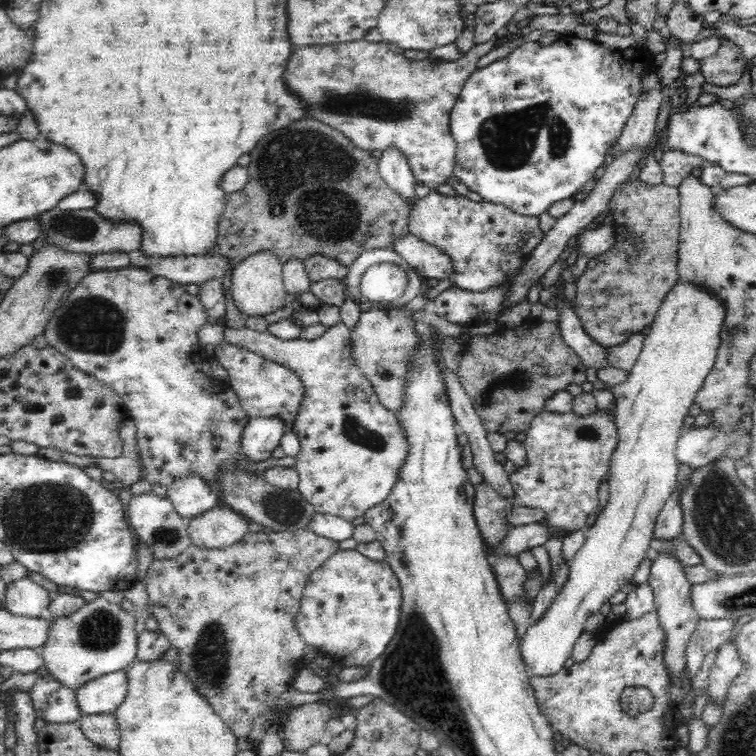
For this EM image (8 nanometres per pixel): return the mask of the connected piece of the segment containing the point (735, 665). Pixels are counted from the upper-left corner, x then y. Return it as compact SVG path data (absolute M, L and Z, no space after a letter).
M731 640L724 642L717 650L709 676L708 695L715 704L722 704L732 680L742 671L743 661L736 644Z

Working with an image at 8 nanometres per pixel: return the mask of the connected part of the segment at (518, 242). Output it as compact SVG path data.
M432 191L421 198L417 208L410 214L408 224L412 235L432 246L437 246L452 258L454 271L450 276L452 287L462 288L468 292L484 292L490 286L506 285L512 281L519 274L533 248L544 238L539 227L538 217L521 216L500 204L472 202L462 195L446 196L438 191Z

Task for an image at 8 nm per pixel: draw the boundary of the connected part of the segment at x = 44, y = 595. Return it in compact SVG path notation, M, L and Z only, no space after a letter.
M26 577L8 583L4 596L4 607L16 616L40 618L47 614L52 597L49 592L32 579Z

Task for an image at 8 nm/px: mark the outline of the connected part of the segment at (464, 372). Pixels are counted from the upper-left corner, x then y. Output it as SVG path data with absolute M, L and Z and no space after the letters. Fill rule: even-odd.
M523 322L522 326L516 327L516 330L506 330L504 329L502 332L502 336L500 334L491 334L490 338L488 338L489 334L477 334L473 335L473 337L468 338L466 342L464 342L463 350L461 352L461 358L457 366L457 377L461 382L461 385L464 387L464 390L467 392L467 395L471 398L472 406L478 414L480 421L482 421L482 425L484 426L484 430L488 432L495 432L496 434L504 434L508 431L513 431L514 433L526 432L528 428L531 426L532 420L534 420L535 416L538 416L541 412L545 411L545 403L547 398L554 395L555 392L565 390L565 386L570 383L581 384L586 380L585 378L585 366L582 364L582 361L579 359L579 356L570 348L560 336L558 323L557 322Z

